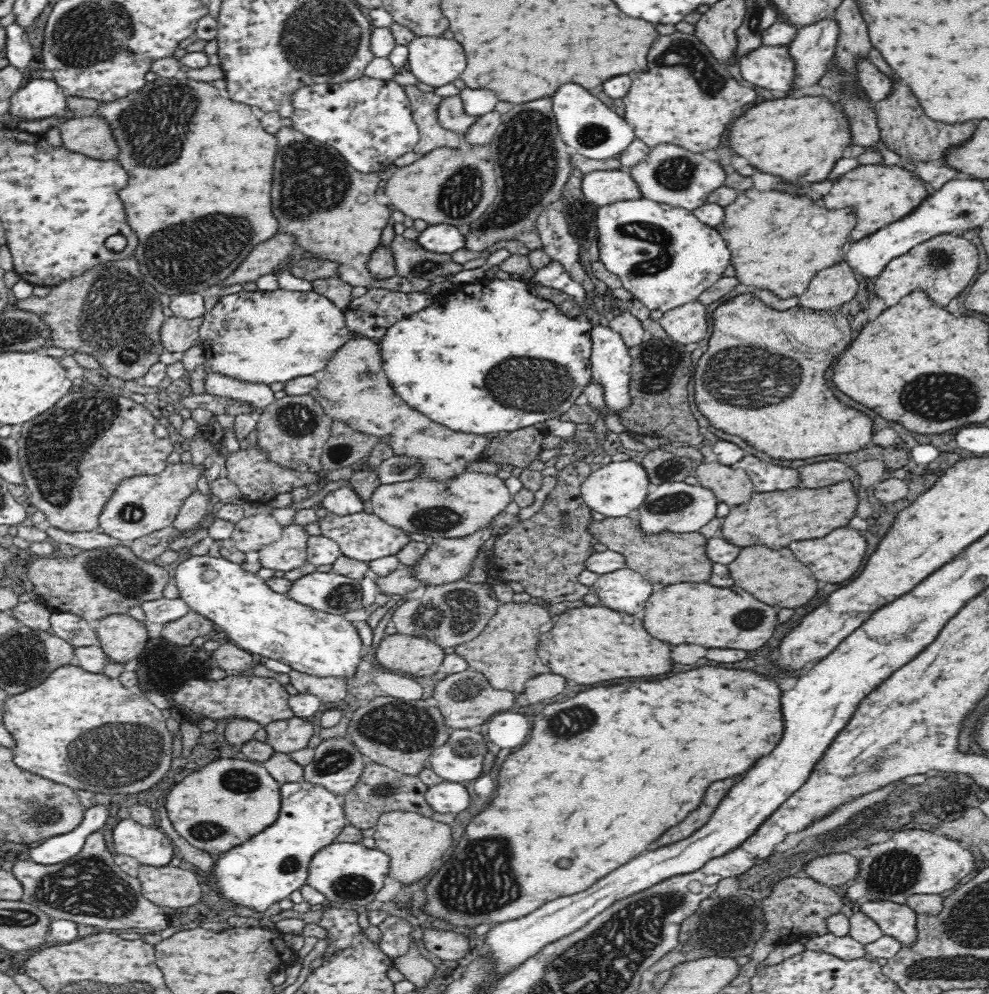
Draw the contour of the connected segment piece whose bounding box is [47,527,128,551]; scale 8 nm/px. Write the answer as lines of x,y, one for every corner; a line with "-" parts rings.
56,528
47,530
47,534
53,540
57,540
62,546
63,550
86,550
101,549
101,548
114,548
120,545
128,545
128,542
122,541
120,538
114,538
108,534
98,534
94,531
91,532
63,532

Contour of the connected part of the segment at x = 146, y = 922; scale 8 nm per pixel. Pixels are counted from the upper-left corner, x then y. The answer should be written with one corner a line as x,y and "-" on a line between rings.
101,831
86,836
84,846
76,857
52,866
18,860
12,867
12,875
22,884
22,902
35,905
42,913
56,920
70,920
79,926
97,930
124,932
127,928
140,928
148,933
160,933
171,926
163,908
153,904
141,894
136,877
123,872
106,847

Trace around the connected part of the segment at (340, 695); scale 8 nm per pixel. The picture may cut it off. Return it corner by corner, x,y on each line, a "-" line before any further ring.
291,670
289,682
298,693
313,694
325,703
339,703
346,698
347,680
340,677
316,677

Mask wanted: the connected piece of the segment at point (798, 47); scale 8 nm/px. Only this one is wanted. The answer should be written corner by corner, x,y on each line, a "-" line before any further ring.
833,18
797,30
796,37
787,46
790,57
794,59
794,86
786,96
819,84
828,72
838,36
838,23

